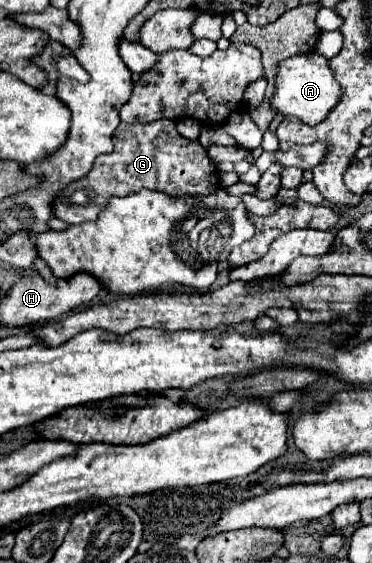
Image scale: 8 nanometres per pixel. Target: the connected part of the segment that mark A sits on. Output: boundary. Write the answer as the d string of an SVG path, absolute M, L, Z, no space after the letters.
M317 53L293 55L289 59L283 59L281 65L275 67L275 93L271 97L271 109L279 115L293 115L307 125L317 125L325 119L339 97L341 89L329 69L329 63Z

